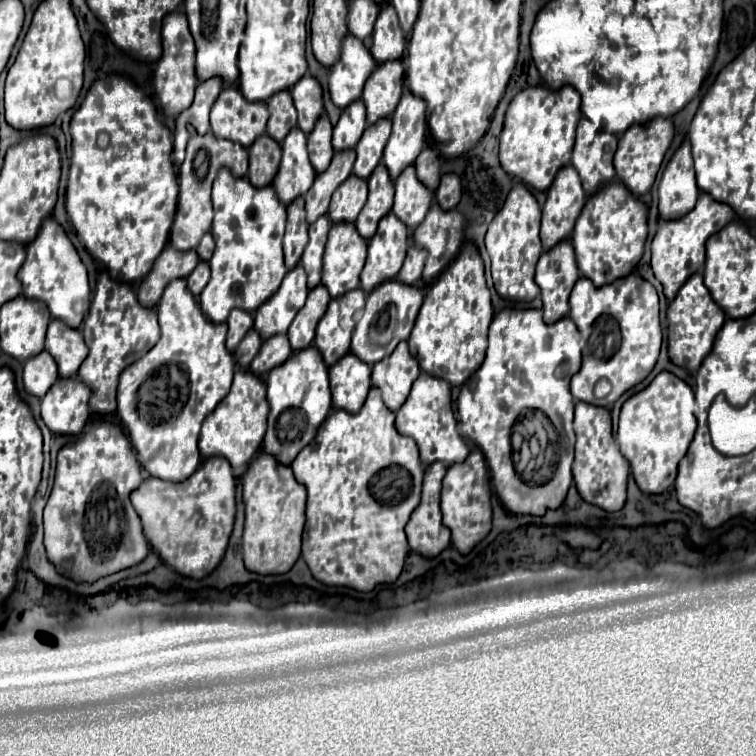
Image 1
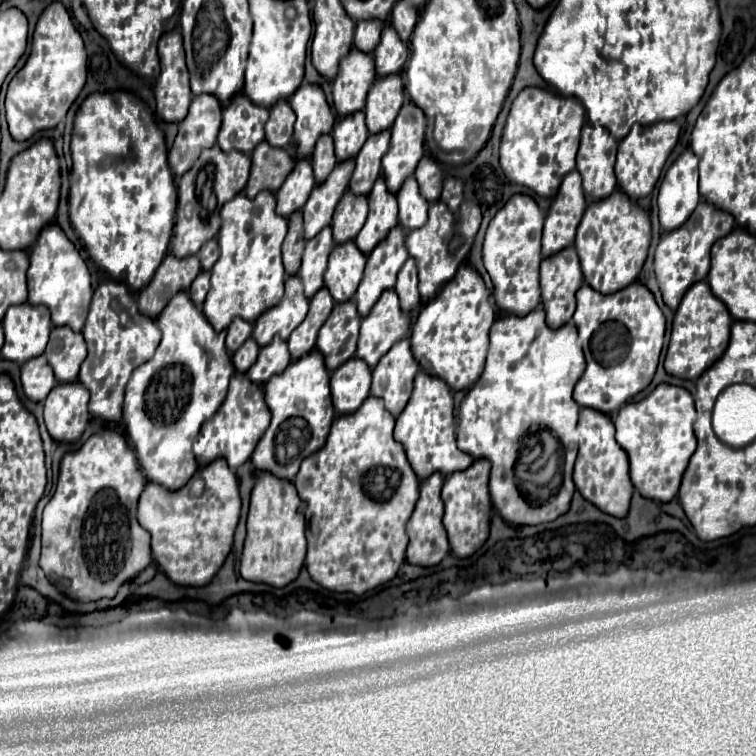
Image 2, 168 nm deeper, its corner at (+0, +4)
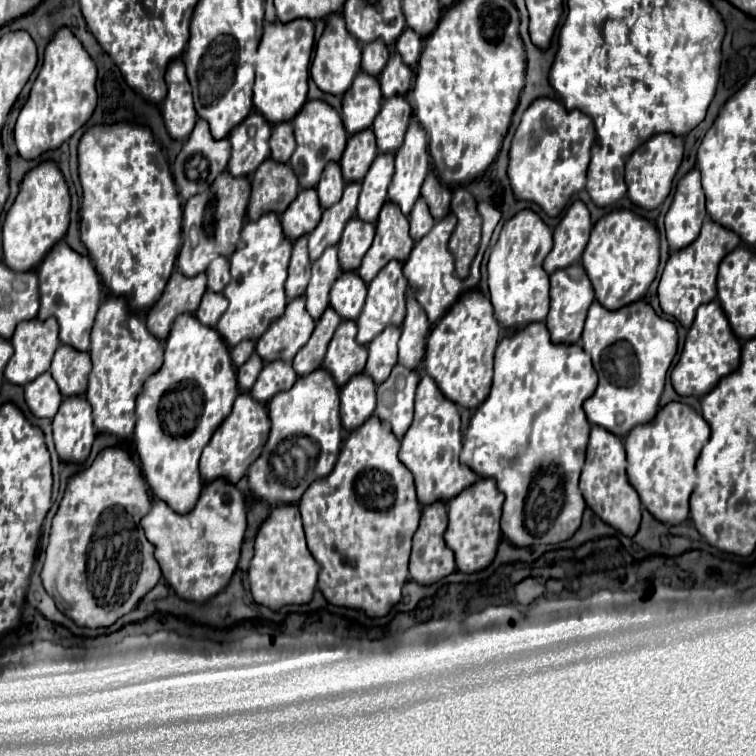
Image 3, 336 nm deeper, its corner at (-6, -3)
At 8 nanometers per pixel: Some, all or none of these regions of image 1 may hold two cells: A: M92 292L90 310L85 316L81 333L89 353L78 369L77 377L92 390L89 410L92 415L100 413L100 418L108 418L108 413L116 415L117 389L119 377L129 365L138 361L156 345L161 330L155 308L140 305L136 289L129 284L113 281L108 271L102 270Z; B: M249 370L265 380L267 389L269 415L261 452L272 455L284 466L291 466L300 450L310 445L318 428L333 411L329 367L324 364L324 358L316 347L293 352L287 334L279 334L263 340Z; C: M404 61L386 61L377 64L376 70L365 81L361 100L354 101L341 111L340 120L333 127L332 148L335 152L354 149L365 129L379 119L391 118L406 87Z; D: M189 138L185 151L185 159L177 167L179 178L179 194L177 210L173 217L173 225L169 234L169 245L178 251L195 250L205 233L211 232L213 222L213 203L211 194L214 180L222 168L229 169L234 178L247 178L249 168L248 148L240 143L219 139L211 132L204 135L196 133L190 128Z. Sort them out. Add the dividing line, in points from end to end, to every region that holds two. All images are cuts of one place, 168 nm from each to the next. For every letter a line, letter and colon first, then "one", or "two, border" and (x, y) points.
A: one
B: two, border (292, 351), (288, 358), (275, 366), (264, 379)
C: two, border (362, 100), (365, 107), (365, 120), (368, 126)
D: one

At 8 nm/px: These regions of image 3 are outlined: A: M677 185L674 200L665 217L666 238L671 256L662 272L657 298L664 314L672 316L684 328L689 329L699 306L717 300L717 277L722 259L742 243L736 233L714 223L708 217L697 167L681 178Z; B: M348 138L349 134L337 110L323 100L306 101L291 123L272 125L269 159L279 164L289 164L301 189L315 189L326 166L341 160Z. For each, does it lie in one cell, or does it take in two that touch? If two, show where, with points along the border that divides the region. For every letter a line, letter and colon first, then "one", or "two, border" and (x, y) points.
A: two, border (707, 216), (697, 236), (688, 245), (671, 253)
B: two, border (291, 122), (294, 149), (287, 161), (288, 163)

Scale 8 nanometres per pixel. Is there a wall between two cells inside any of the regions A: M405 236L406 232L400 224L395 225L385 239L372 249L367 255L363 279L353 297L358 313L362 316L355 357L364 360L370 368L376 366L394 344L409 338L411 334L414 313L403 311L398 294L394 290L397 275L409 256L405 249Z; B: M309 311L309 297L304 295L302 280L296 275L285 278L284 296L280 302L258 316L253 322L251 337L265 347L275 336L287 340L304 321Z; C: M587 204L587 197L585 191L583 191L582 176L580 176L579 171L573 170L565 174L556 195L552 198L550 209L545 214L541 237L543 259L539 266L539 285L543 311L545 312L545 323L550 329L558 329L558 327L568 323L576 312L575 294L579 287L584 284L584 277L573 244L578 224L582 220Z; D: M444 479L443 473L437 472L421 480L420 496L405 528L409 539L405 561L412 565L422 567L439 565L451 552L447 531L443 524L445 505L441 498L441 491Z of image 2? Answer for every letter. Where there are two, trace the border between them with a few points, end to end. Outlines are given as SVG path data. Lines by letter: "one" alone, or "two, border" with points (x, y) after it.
A: two, border (393, 288), (386, 288), (362, 318)
B: one
C: two, border (572, 245), (564, 246), (543, 258)
D: one

